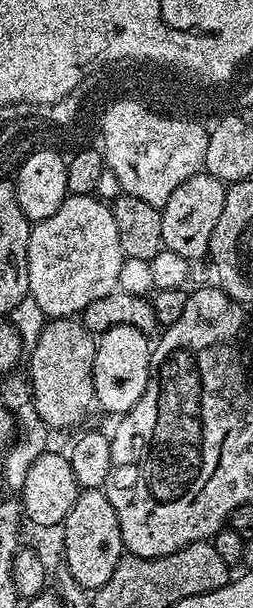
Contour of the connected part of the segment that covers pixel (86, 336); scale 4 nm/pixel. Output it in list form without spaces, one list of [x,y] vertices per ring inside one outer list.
[[[55,317],[53,319],[47,320],[46,325],[40,331],[40,339],[36,339],[36,343],[29,350],[28,361],[30,357],[30,393],[34,396],[34,401],[32,401],[32,407],[39,415],[40,420],[42,420],[50,431],[56,431],[56,429],[70,429],[73,425],[78,425],[86,417],[86,412],[89,411],[90,405],[95,404],[94,400],[94,360],[96,359],[96,337],[86,330],[82,325],[81,320],[72,317]]]

